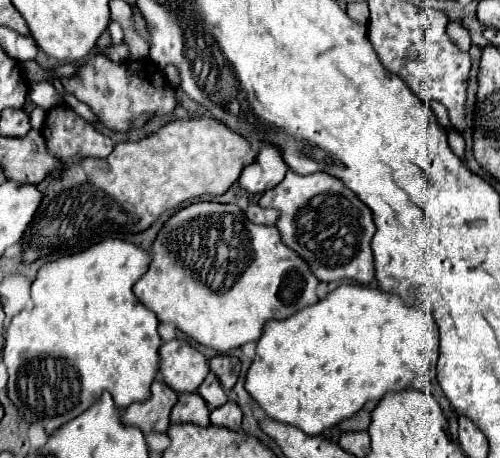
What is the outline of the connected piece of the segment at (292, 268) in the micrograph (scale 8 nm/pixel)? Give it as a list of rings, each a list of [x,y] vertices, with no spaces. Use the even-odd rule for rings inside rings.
[[[198,202],[178,210],[164,222],[150,248],[150,266],[132,290],[160,322],[174,324],[188,338],[224,354],[246,342],[256,342],[264,324],[274,318],[274,310],[276,320],[284,320],[314,304],[318,300],[316,286],[318,278],[292,248],[284,246],[276,226],[252,224],[236,204]]]

